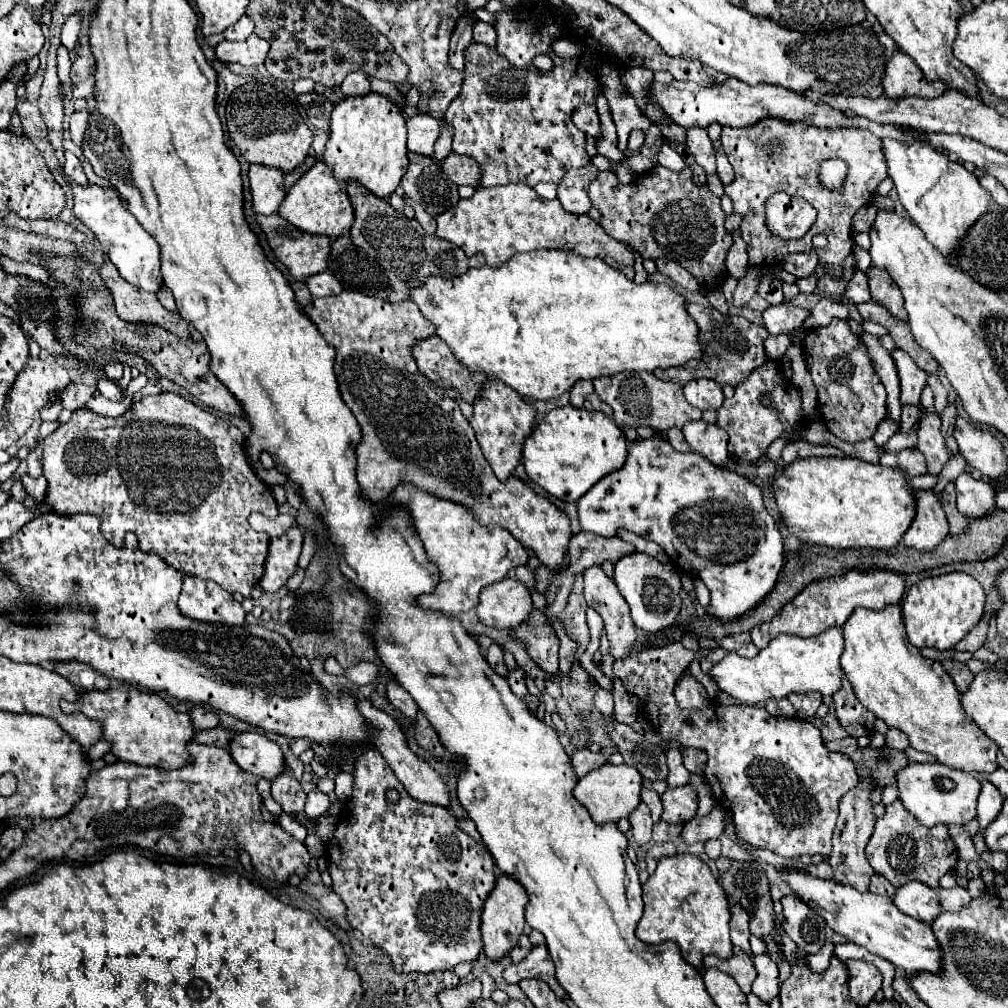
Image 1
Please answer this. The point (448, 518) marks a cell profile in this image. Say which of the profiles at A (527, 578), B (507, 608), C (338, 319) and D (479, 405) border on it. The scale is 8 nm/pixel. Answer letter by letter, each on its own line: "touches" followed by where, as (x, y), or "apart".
A: touches (514, 568)
B: touches (487, 585)
C: touches (459, 503)
D: apart

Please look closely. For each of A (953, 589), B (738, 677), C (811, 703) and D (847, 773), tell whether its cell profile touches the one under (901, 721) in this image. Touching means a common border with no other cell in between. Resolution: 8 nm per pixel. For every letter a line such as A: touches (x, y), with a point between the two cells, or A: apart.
A: touches (904, 629)
B: touches (842, 652)
C: apart
D: apart

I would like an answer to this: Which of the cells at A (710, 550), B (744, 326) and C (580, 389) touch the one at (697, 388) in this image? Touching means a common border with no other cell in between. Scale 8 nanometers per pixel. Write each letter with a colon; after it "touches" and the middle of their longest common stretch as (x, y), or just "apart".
A: apart
B: touches (705, 378)
C: apart

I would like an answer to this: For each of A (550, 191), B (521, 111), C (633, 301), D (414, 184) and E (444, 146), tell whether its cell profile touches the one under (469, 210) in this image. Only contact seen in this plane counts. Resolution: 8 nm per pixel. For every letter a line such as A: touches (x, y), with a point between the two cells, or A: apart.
A: touches (541, 196)
B: touches (508, 183)
C: touches (565, 250)
D: touches (448, 208)
E: apart

